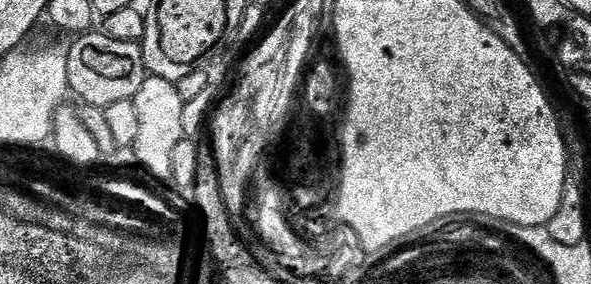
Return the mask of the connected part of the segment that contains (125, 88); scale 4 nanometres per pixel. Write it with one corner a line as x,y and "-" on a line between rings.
88,31
82,35
76,36
72,45
67,49
67,76
65,78
66,84
71,84
71,89
80,97
80,102
83,105
96,105
98,109
106,109
109,103
121,103
121,99
134,99
137,91
141,91
141,83
148,77
147,68
145,67
145,59
143,58
142,44
134,45
133,43
121,43
118,39
109,39
109,35
105,35
101,31

